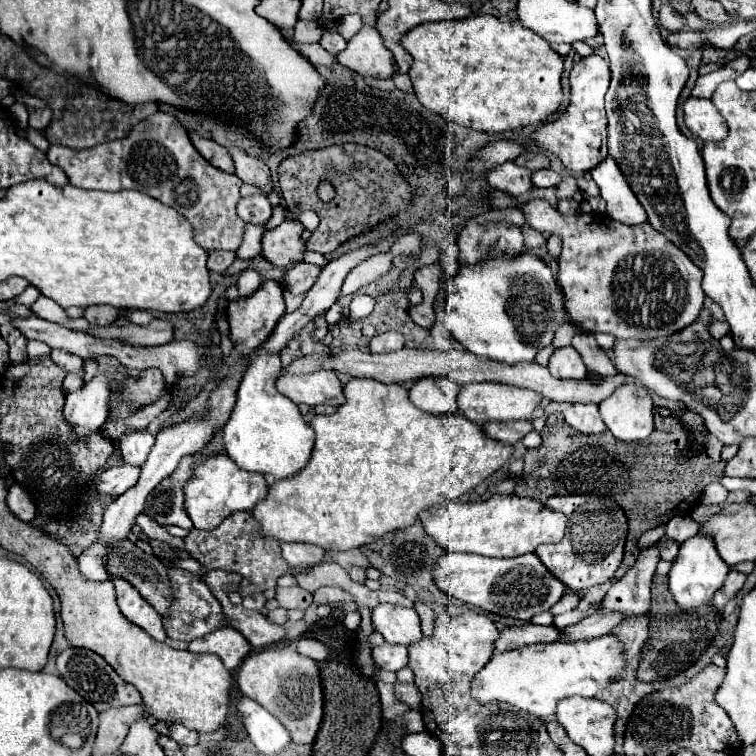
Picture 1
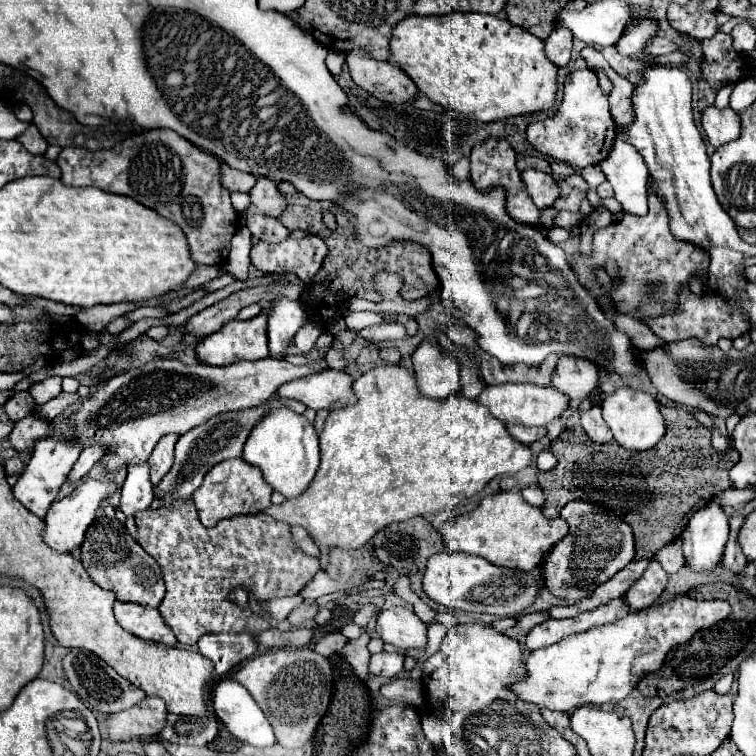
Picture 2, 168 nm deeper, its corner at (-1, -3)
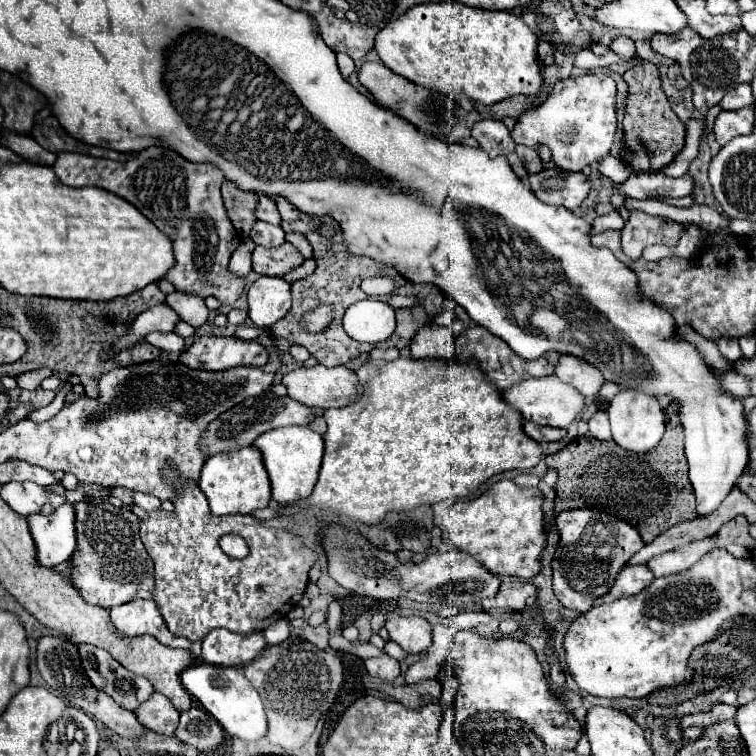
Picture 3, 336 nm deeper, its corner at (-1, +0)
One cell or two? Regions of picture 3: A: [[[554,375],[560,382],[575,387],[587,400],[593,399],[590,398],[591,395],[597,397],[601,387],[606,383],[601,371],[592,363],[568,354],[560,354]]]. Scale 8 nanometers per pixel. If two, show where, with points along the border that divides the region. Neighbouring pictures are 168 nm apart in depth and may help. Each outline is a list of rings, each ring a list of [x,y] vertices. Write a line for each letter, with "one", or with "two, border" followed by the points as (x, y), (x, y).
A: one

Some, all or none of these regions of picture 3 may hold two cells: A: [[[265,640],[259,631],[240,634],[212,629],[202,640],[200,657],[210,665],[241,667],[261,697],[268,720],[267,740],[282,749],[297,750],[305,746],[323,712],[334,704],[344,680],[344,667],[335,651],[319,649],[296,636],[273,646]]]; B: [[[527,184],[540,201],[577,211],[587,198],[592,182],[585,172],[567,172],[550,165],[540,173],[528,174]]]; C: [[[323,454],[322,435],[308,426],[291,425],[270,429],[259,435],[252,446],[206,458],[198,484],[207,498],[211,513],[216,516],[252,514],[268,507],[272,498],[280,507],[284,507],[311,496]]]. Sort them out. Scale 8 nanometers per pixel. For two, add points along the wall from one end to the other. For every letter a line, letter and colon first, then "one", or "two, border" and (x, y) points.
A: two, border (268, 646), (254, 658), (241, 667)
B: one
C: two, border (252, 446), (260, 452), (262, 464), (270, 482), (272, 497)

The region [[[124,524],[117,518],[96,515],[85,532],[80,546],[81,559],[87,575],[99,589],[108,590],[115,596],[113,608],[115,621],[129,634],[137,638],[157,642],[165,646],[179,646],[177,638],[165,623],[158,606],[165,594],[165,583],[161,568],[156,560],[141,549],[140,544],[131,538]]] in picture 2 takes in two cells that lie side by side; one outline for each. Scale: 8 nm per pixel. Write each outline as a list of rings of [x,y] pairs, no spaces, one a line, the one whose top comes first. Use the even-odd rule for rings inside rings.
[[[96,515],[85,532],[80,546],[81,559],[87,575],[99,589],[112,592],[118,602],[129,602],[158,608],[165,594],[165,583],[156,560],[131,538],[117,518]]]
[[[115,601],[113,613],[115,621],[129,634],[165,646],[179,646],[175,634],[161,617],[158,608]]]

